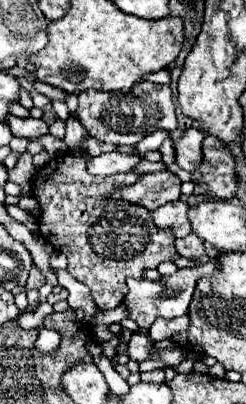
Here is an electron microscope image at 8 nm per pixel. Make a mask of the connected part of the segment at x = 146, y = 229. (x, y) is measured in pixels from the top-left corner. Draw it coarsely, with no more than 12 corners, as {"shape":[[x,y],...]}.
{"shape":[[89,156],[37,170],[41,236],[101,310],[129,276],[177,260],[173,232],[105,194]]}

